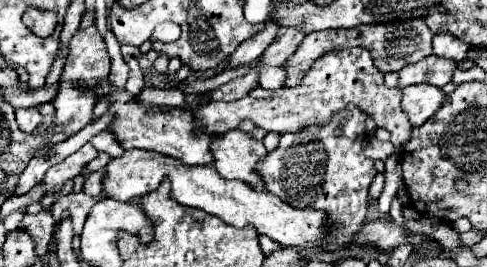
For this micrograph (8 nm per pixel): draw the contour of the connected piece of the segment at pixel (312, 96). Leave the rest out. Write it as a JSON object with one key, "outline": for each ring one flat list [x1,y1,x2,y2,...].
{"outline":[[350,48,342,52,324,54,312,70,304,76,304,80,294,88,280,88,272,98,254,100,250,96,236,100,236,102,208,102,206,106,196,110,198,128,204,128,208,134,222,134,236,128,242,120,252,120,256,126,264,130,272,130,276,134,296,132,304,126,316,126,328,122,332,114,342,110,344,106,352,104,358,106,362,112,370,114,380,128,386,128,392,134,392,144,400,150,412,132,412,124,400,106,402,92,384,86,384,74,372,64,372,56,364,48]]}

